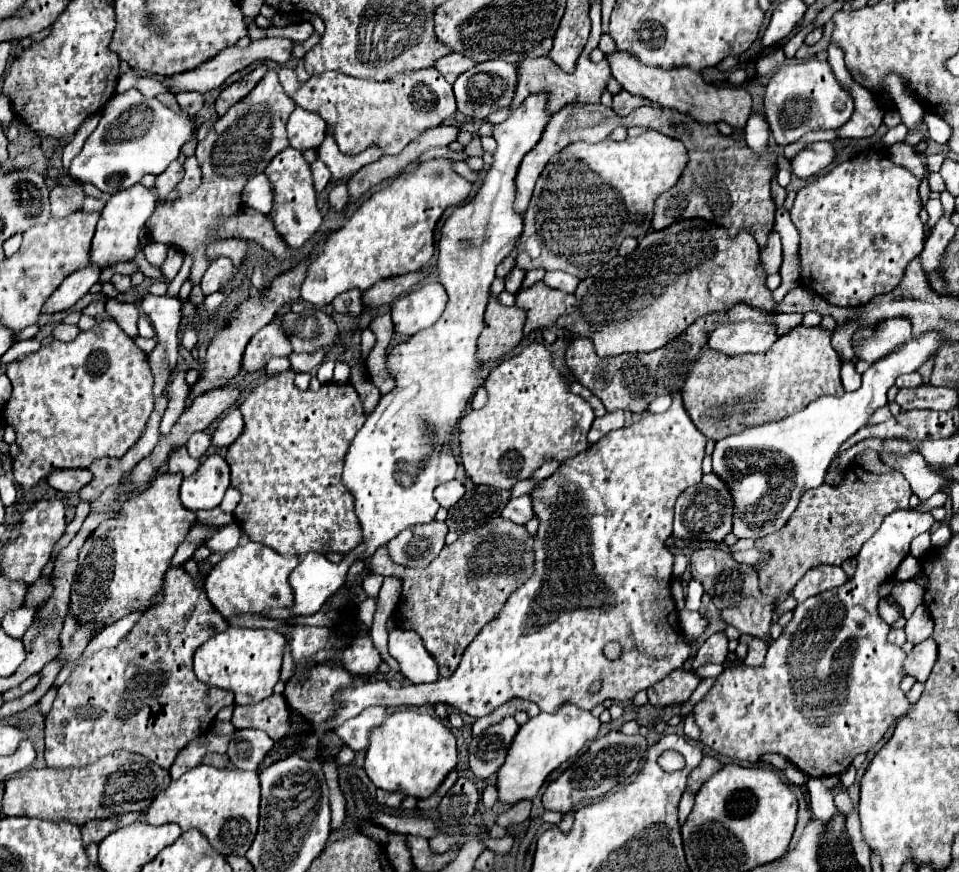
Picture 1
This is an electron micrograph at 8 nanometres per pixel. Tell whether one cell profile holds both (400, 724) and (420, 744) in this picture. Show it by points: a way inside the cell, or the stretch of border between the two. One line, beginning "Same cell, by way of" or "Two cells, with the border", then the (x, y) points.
Same cell, by way of (412, 734)

